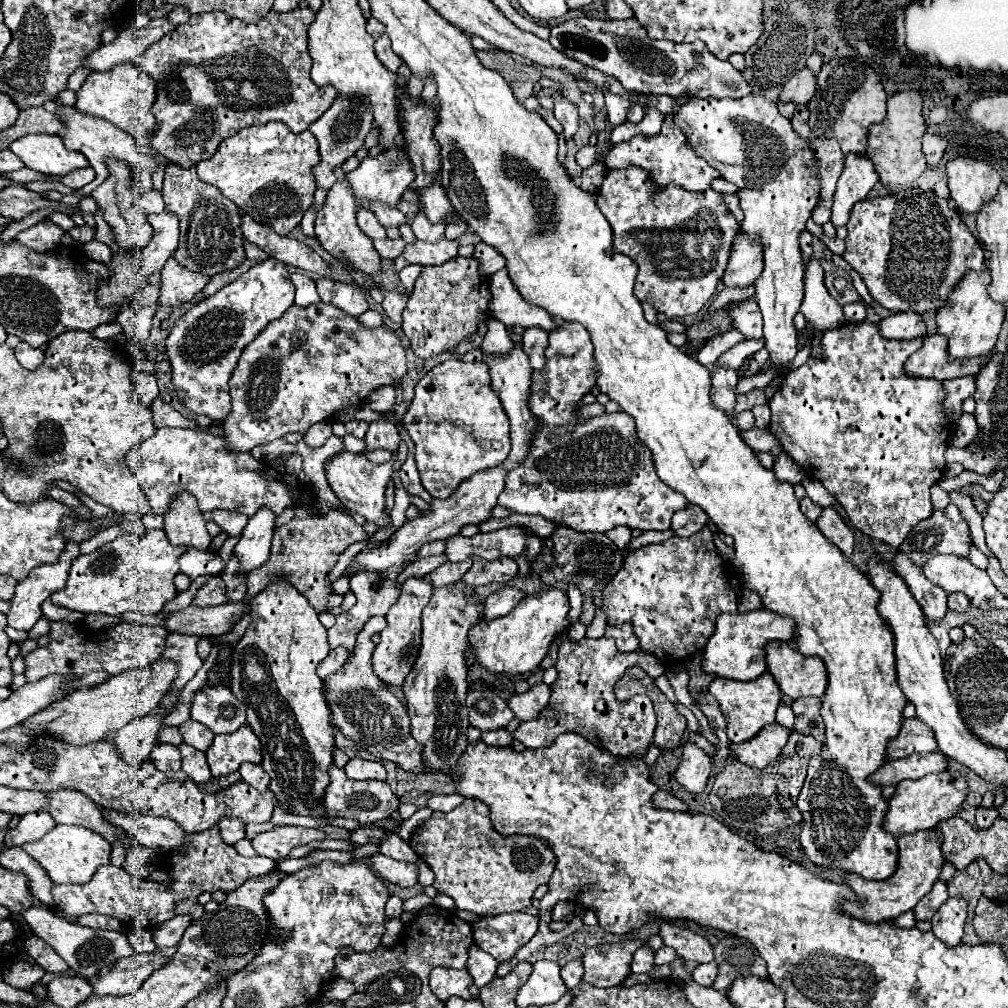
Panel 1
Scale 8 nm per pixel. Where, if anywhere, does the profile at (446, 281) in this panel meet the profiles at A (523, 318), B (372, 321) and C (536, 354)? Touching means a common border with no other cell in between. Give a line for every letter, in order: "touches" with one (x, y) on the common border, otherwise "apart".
A: touches (489, 298)
B: apart
C: apart

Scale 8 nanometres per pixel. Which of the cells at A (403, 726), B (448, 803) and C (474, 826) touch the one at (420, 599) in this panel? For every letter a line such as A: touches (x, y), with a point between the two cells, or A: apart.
A: touches (374, 671)
B: apart
C: apart

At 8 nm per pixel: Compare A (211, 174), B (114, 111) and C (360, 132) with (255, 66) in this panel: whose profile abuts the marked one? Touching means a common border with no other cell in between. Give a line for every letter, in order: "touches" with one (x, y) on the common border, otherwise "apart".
A: touches (249, 126)
B: touches (151, 107)
C: touches (322, 113)

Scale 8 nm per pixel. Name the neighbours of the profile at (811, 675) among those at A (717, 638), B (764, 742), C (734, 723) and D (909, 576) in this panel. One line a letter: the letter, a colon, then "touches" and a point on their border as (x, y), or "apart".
A: touches (764, 651)
B: apart
C: touches (775, 681)
D: apart

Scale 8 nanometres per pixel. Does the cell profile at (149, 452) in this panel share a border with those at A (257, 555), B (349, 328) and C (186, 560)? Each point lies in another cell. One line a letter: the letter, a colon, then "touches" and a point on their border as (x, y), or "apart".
A: touches (260, 510)
B: touches (230, 447)
C: apart

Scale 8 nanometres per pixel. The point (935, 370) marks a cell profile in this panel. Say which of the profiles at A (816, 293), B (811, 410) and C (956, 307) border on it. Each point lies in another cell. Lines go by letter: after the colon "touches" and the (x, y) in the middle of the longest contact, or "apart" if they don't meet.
A: apart
B: touches (917, 377)
C: touches (957, 359)

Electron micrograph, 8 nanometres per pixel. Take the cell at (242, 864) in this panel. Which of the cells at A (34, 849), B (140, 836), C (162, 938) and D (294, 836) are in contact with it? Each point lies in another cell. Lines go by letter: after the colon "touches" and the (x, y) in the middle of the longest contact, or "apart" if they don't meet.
A: touches (86, 881)
B: touches (177, 846)
C: touches (165, 922)
D: touches (267, 857)

